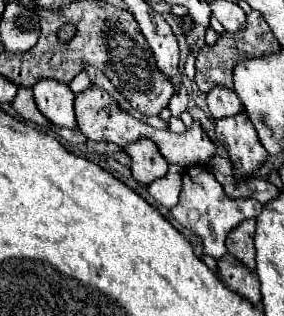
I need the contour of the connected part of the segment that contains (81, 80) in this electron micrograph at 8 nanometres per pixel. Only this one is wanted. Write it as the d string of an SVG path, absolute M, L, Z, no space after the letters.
M84 70L70 82L70 88L72 88L74 94L80 94L80 92L84 92L90 86L92 86L92 82L90 82L90 78L88 78L88 74Z

